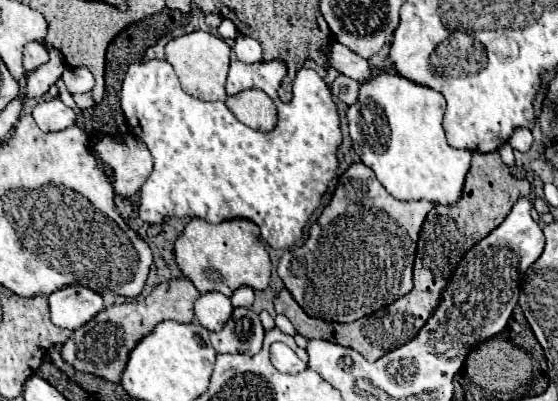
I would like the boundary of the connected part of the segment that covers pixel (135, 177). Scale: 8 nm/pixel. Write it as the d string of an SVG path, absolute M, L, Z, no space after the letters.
M130 134L124 142L118 142L114 136L102 136L92 144L92 154L114 170L114 190L122 196L138 192L152 172L152 156L148 148Z

